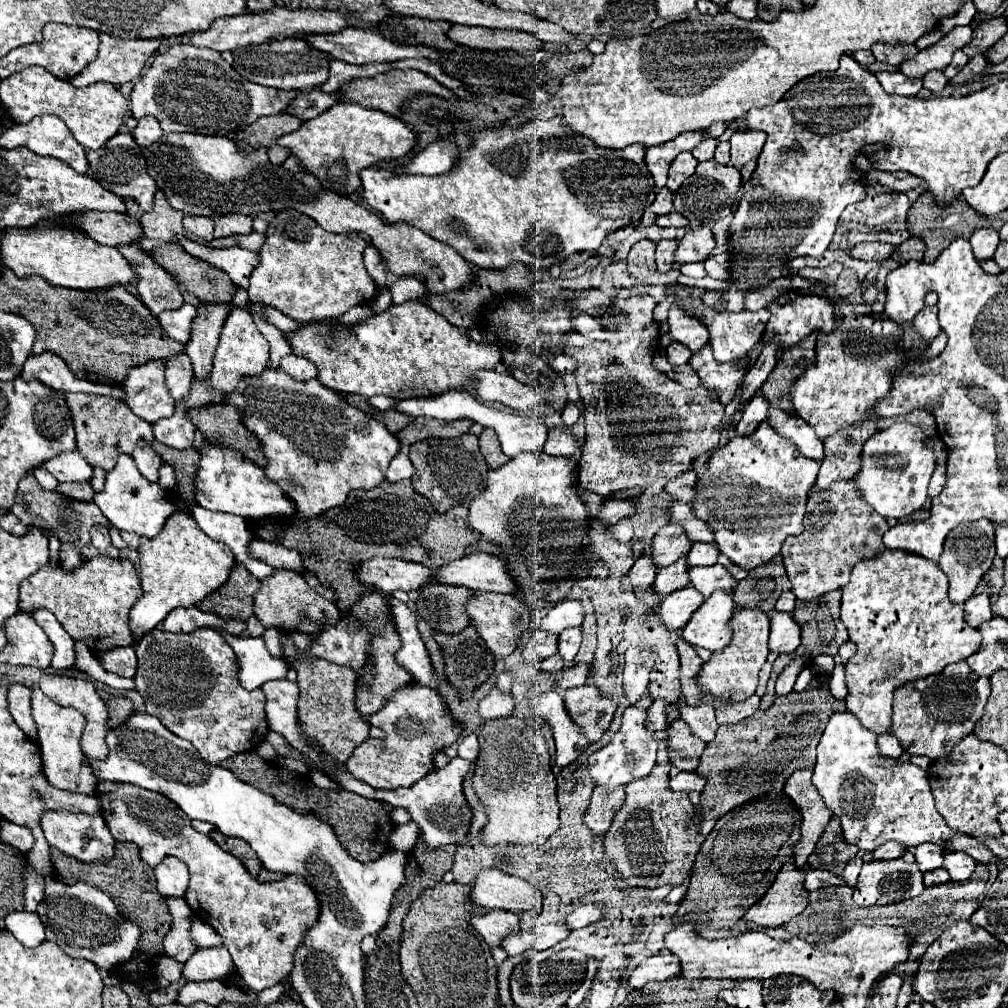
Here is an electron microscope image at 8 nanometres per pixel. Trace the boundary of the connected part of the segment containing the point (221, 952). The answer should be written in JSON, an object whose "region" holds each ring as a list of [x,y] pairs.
{"region":[[[219,945],[215,949],[195,951],[183,967],[183,977],[187,981],[225,981],[235,973],[235,963],[231,961],[229,951]]]}

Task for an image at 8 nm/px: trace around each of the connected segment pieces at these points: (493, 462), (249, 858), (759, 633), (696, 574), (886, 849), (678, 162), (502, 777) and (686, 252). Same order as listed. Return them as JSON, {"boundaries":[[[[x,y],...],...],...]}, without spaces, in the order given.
{"boundaries":[[[[485,427],[483,433],[479,435],[479,447],[481,447],[483,457],[487,459],[487,463],[489,463],[493,469],[497,469],[497,467],[501,467],[503,463],[509,461],[509,457],[501,451],[501,443],[499,443],[499,439],[497,439],[495,429],[491,429],[491,427]]],[[[217,829],[211,831],[209,837],[211,837],[223,851],[235,855],[235,857],[245,865],[245,869],[247,869],[253,877],[257,877],[257,873],[259,873],[259,869],[261,869],[261,861],[257,859],[255,851],[251,851],[251,847],[249,847],[243,839],[227,837],[227,835],[223,835],[223,833],[217,831]]],[[[741,609],[733,615],[729,623],[733,637],[729,647],[715,651],[709,661],[701,665],[699,675],[695,677],[697,685],[701,685],[711,697],[725,701],[725,703],[737,703],[747,697],[751,697],[757,689],[759,683],[759,671],[763,663],[767,661],[769,649],[767,649],[767,639],[769,639],[769,615],[755,611],[755,609]]],[[[709,565],[709,567],[689,567],[687,569],[689,583],[701,593],[701,595],[711,595],[715,589],[729,591],[735,587],[735,579],[727,573],[723,565]]],[[[885,843],[873,853],[873,859],[881,859],[881,861],[897,859],[903,855],[903,851],[905,851],[905,847],[899,847],[899,843]]],[[[683,151],[675,157],[675,161],[671,163],[671,169],[669,169],[669,177],[667,177],[667,187],[671,191],[677,191],[679,185],[695,173],[695,167],[697,167],[697,159],[689,153],[689,151]]],[[[507,717],[507,719],[495,719],[491,723],[485,723],[479,731],[479,743],[481,751],[475,761],[475,773],[473,773],[473,789],[479,801],[485,807],[485,813],[489,817],[487,825],[481,829],[477,839],[487,845],[541,845],[547,841],[549,835],[553,835],[559,827],[559,803],[557,803],[557,785],[555,775],[551,771],[549,763],[549,749],[545,745],[545,739],[541,731],[529,723],[525,723],[519,717]]],[[[701,225],[697,229],[687,229],[681,239],[677,239],[675,261],[677,263],[695,263],[707,259],[715,247],[715,239],[709,225]]]]}

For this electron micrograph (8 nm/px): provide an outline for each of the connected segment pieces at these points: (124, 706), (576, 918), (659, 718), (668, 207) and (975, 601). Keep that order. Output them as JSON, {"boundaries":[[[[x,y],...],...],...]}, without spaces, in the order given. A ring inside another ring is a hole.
{"boundaries":[[[[99,689],[99,695],[101,695],[101,699],[107,703],[111,727],[117,727],[117,725],[125,723],[125,721],[135,713],[133,703],[131,703],[131,699],[127,699],[127,697],[113,697],[113,695],[109,695],[109,693],[103,691],[103,689]]],[[[585,905],[585,907],[579,907],[573,913],[569,913],[565,917],[565,925],[569,929],[581,929],[581,927],[593,923],[593,921],[599,921],[601,917],[603,917],[601,907],[597,907],[597,905]]],[[[655,699],[649,709],[647,709],[647,727],[649,729],[665,729],[667,727],[667,711],[665,711],[665,701]]],[[[667,187],[659,189],[659,193],[657,193],[657,197],[655,197],[655,201],[651,203],[649,209],[651,209],[655,215],[665,215],[665,213],[673,211],[673,193],[671,193]]],[[[973,595],[965,601],[965,621],[971,627],[979,627],[993,617],[989,595]]]]}

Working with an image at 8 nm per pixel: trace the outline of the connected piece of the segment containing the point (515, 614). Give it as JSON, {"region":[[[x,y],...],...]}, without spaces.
{"region":[[[473,591],[471,599],[467,599],[465,611],[467,611],[471,625],[477,629],[477,635],[487,643],[487,647],[493,651],[497,659],[513,653],[521,633],[529,627],[529,621],[531,621],[531,609],[527,609],[525,603],[517,595],[475,593]]]}

